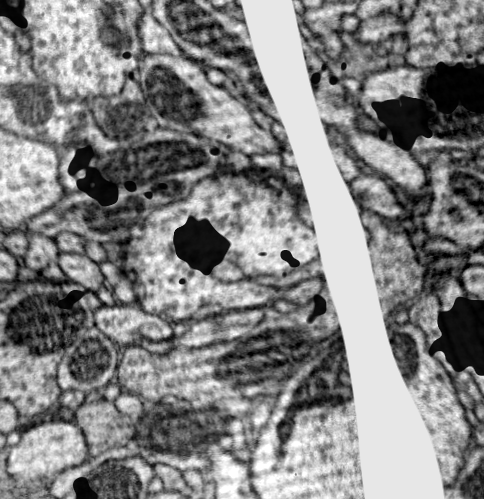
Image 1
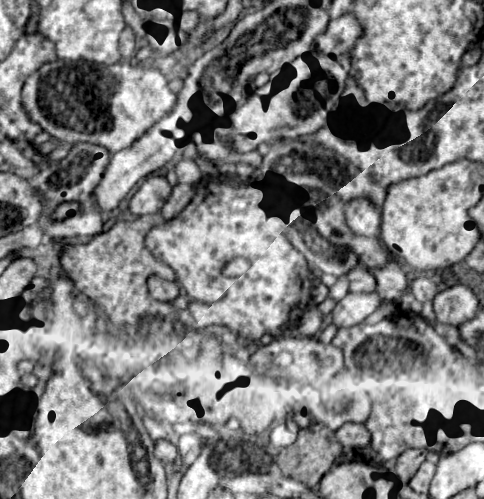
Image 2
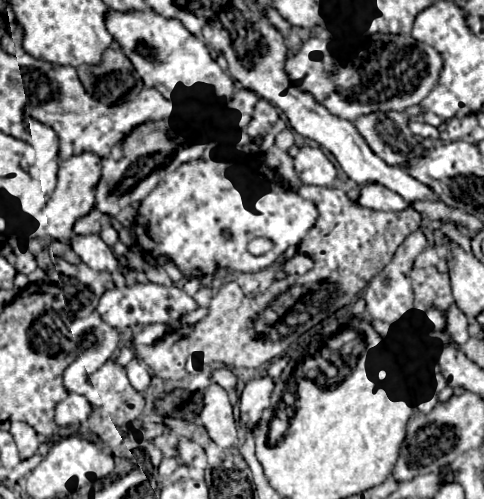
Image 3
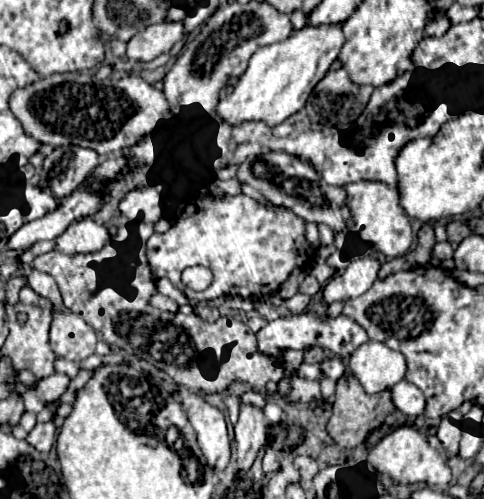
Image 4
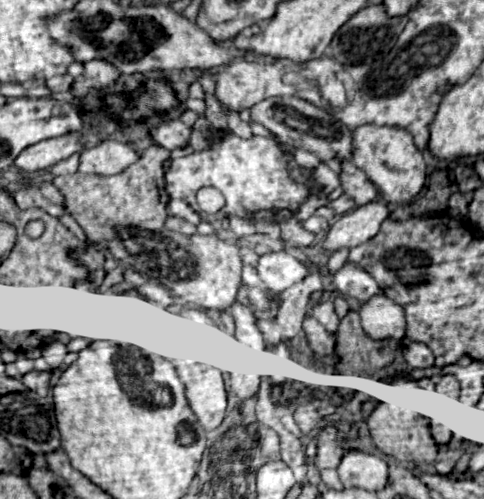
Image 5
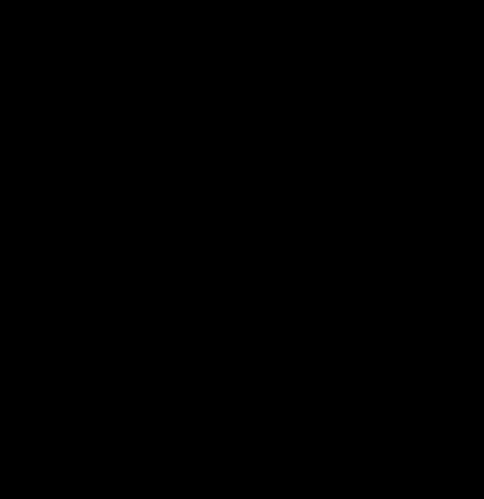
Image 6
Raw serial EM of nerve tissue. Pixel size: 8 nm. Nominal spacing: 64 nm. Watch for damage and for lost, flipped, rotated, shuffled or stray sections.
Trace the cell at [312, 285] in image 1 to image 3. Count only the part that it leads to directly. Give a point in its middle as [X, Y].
[299, 264]

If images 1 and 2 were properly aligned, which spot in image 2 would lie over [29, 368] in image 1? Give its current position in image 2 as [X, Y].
[398, 409]

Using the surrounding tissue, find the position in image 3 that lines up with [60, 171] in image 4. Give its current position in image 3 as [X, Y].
[390, 132]

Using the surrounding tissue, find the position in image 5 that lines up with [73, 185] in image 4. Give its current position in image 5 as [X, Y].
[93, 106]

